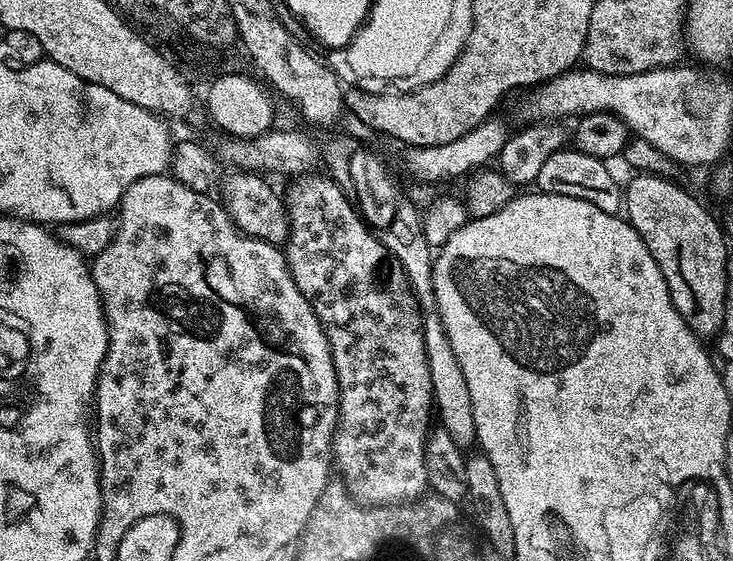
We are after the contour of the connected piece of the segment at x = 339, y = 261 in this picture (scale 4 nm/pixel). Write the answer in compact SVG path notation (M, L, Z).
M303 174L295 177L288 188L288 193L283 193L284 208L288 211L288 238L286 241L286 255L288 257L288 269L302 294L310 302L318 322L324 327L324 333L328 339L328 345L332 351L334 370L338 378L338 390L340 391L340 406L336 409L336 432L332 436L332 459L335 471L339 479L343 480L349 492L362 504L375 506L378 504L403 504L411 502L425 495L428 488L426 478L426 438L430 431L430 425L434 420L434 405L432 402L432 387L430 386L430 366L426 362L426 346L424 335L420 329L420 305L416 303L415 296L409 291L408 281L399 266L392 266L387 272L384 269L384 260L389 259L388 249L380 240L379 235L371 232L362 221L356 217L357 209L350 199L349 193L335 179L329 175L316 176L317 174Z

